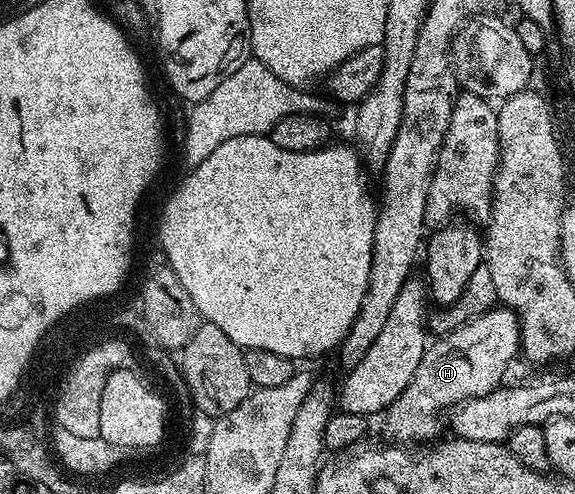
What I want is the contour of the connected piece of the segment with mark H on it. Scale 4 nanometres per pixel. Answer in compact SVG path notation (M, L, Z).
M494 308L438 339L426 345L423 360L419 360L419 368L411 376L411 384L384 411L385 434L389 437L386 439L394 443L429 444L440 439L443 422L437 419L437 414L444 415L469 398L498 389L503 382L501 377L509 370L509 361L518 357L521 349L521 326L512 310Z

